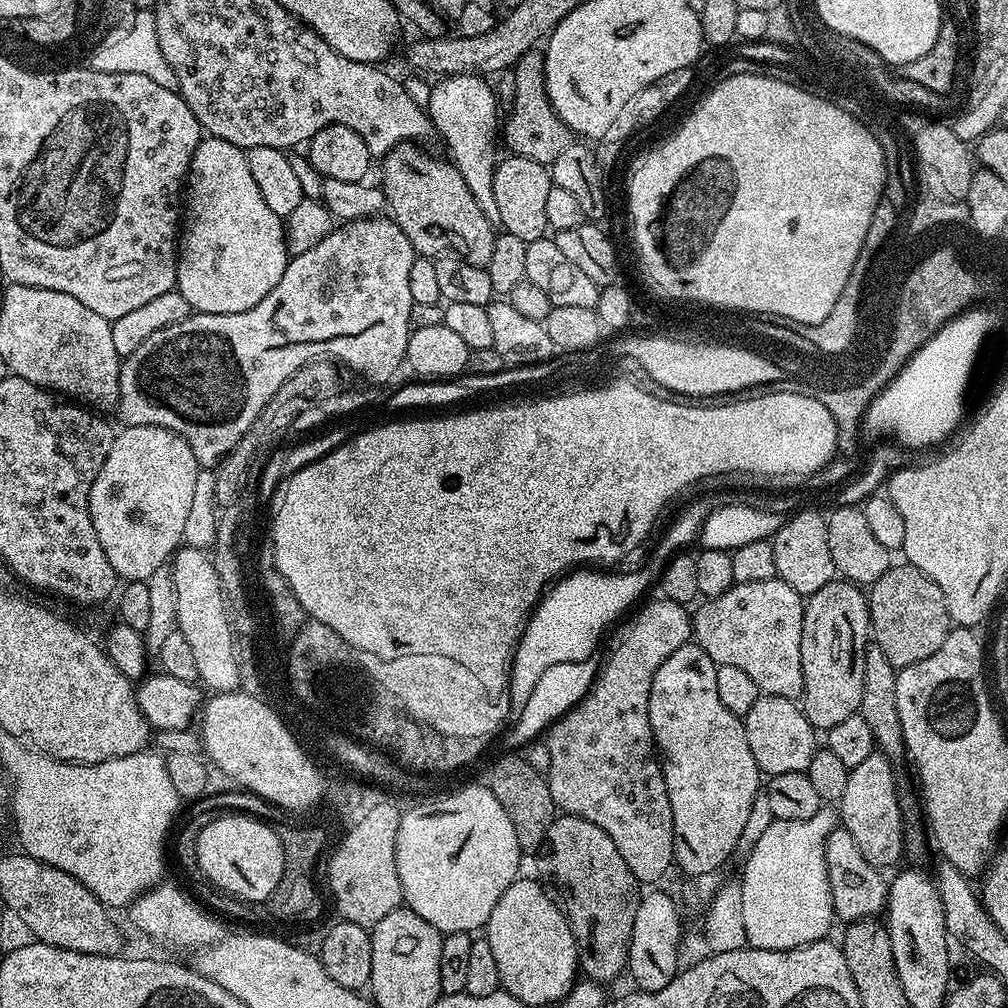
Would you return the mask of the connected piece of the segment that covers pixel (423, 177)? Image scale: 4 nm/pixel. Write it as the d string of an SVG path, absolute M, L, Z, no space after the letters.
M416 142L399 144L382 158L384 164L384 199L387 211L396 225L410 238L414 250L421 257L435 258L445 254L463 256L466 262L483 268L490 262L490 254L494 251L494 242L498 235L497 229L482 214L478 202L474 202L474 194L470 194L470 186L466 186L462 174L458 174L456 165L447 159L439 160L428 152L423 152L421 145Z

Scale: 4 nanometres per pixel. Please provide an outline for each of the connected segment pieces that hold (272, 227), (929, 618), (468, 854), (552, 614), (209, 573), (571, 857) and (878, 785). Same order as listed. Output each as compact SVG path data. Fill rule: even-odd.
M205 135L194 150L194 158L188 167L186 181L186 207L182 212L182 235L178 240L176 257L175 291L186 298L196 312L210 314L234 314L250 310L274 286L286 270L289 262L286 224L262 198L254 177L250 175L247 151L234 142L226 142L217 136Z
M893 563L866 592L871 639L897 670L922 662L922 658L930 658L930 654L946 642L953 627L942 590L913 564L899 563Z
M472 784L469 788L460 788L457 792L450 793L449 796L428 800L425 804L410 809L409 812L407 809L401 815L400 825L396 831L396 865L398 866L398 882L402 882L403 903L411 912L418 914L418 918L430 922L430 926L434 926L441 934L450 932L479 933L476 931L479 928L481 931L487 925L490 910L494 910L494 906L498 906L498 898L502 898L502 894L506 894L508 887L521 875L520 859L522 859L522 853L518 846L518 834L514 834L514 822L510 822L506 810L502 810L498 798L494 798L491 788L487 786L479 788L478 785Z
M618 555L599 556L586 562L571 559L563 563L557 573L548 576L536 592L530 612L524 615L524 624L513 643L505 681L506 714L518 714L528 694L536 686L536 678L562 664L576 664L574 658L594 654L601 647L608 627L647 590L659 577L659 570L642 570L626 576Z
M181 547L170 561L176 627L186 638L198 665L199 683L213 693L235 692L240 688L238 660L235 646L230 642L223 590L218 578L216 561L202 549ZM205 684L205 685L204 685Z
M557 815L548 831L546 852L552 855L552 872L556 875L561 890L568 895L566 915L576 939L576 948L580 952L579 971L587 979L595 980L601 986L607 985L607 980L616 980L620 975L623 977L630 954L630 934L634 934L634 917L638 914L642 895L640 881L626 866L622 853L619 852L618 846L614 846L610 834L594 826L594 822L586 822L586 818Z
M874 750L870 758L858 762L846 778L846 790L838 802L838 820L850 835L854 843L870 862L870 866L881 870L888 870L891 864L896 864L904 850L904 816L900 811L901 793L896 792L896 771L891 760L885 758L884 753Z

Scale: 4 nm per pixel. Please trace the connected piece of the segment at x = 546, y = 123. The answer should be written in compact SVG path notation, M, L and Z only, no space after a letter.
M539 47L531 48L511 69L512 76L512 109L508 112L508 121L502 124L502 144L513 156L530 158L534 162L550 166L562 150L566 150L574 142L574 134L558 118L553 110L550 98L546 94L546 78L544 77L544 54Z

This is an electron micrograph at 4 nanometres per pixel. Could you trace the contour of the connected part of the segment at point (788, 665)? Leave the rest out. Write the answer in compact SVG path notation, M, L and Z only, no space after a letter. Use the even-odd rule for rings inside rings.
M777 578L766 582L735 583L730 590L726 590L726 594L705 599L703 603L692 616L692 634L695 643L717 666L741 668L765 696L795 701L803 697L802 622L805 597L799 596L790 586L786 586L786 582Z

